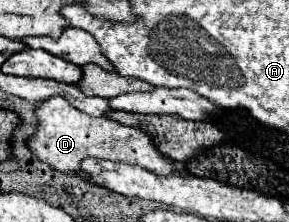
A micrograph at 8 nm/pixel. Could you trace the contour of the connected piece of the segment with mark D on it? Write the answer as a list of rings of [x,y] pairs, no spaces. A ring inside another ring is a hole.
[[[56,95],[40,103],[36,109],[36,117],[40,123],[34,137],[28,141],[28,147],[40,161],[48,163],[60,173],[76,175],[76,171],[80,171],[82,159],[94,157],[94,159],[110,159],[110,161],[140,165],[148,171],[156,171],[156,175],[172,175],[172,171],[190,175],[186,165],[178,165],[172,163],[170,159],[164,159],[164,155],[156,151],[156,145],[152,143],[152,139],[148,139],[148,135],[144,135],[144,131],[120,125],[106,117],[90,117],[72,107],[64,97]]]

